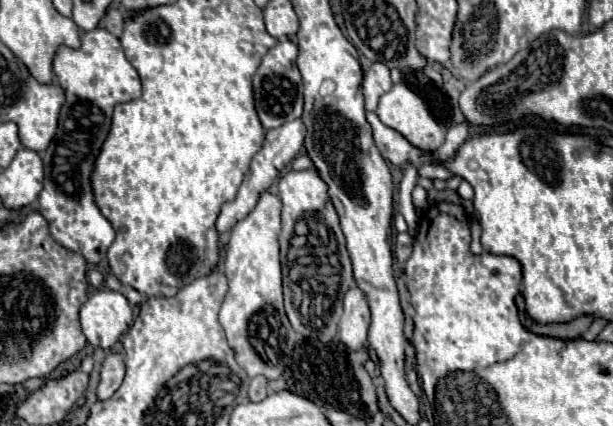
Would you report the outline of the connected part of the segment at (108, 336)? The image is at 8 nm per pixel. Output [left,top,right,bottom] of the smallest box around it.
[81,288,133,348]

